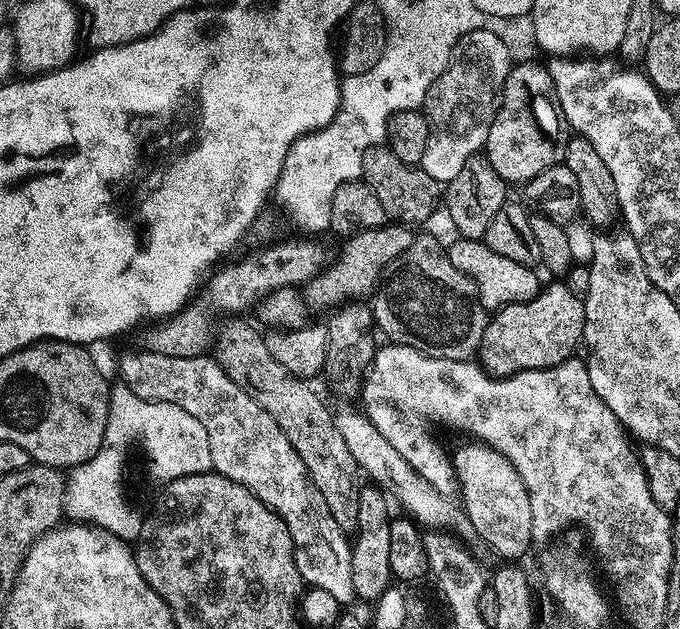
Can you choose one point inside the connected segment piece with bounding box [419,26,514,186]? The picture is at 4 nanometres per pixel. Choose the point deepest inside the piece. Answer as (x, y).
(461, 106)

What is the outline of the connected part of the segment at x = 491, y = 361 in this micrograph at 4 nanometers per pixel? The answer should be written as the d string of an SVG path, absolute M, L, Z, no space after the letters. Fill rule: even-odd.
M552 282L545 287L532 300L521 304L507 304L505 308L499 309L489 319L486 330L482 334L478 363L489 376L503 378L512 376L516 372L529 372L539 368L553 368L563 360L573 359L572 352L581 347L584 339L584 301L579 295L575 296L564 282Z

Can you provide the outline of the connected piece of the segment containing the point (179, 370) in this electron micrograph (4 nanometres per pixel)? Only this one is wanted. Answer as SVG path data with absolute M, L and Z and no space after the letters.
M139 350L132 352L120 364L120 372L123 383L127 384L138 398L143 400L161 400L167 404L182 406L198 422L202 422L202 430L206 430L206 438L210 438L210 458L215 471L221 472L226 478L238 482L249 488L267 508L273 508L286 522L290 530L292 547L296 553L296 565L300 571L305 585L326 590L339 602L339 605L353 603L356 600L354 588L352 547L347 533L341 530L338 522L334 520L334 514L330 514L330 506L326 506L326 498L314 486L312 476L306 470L302 458L298 458L298 450L290 446L290 438L282 434L278 422L242 390L226 375L215 359L207 355L195 356L194 358L174 358L166 354Z

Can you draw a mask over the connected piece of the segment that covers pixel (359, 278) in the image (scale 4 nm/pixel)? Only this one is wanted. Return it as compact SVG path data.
M395 222L385 223L380 228L369 228L366 231L353 233L347 239L349 241L343 246L336 260L322 267L307 282L302 292L304 300L313 309L316 307L332 310L341 304L365 299L373 293L385 270L407 250L412 239L414 239L413 231L407 225Z

